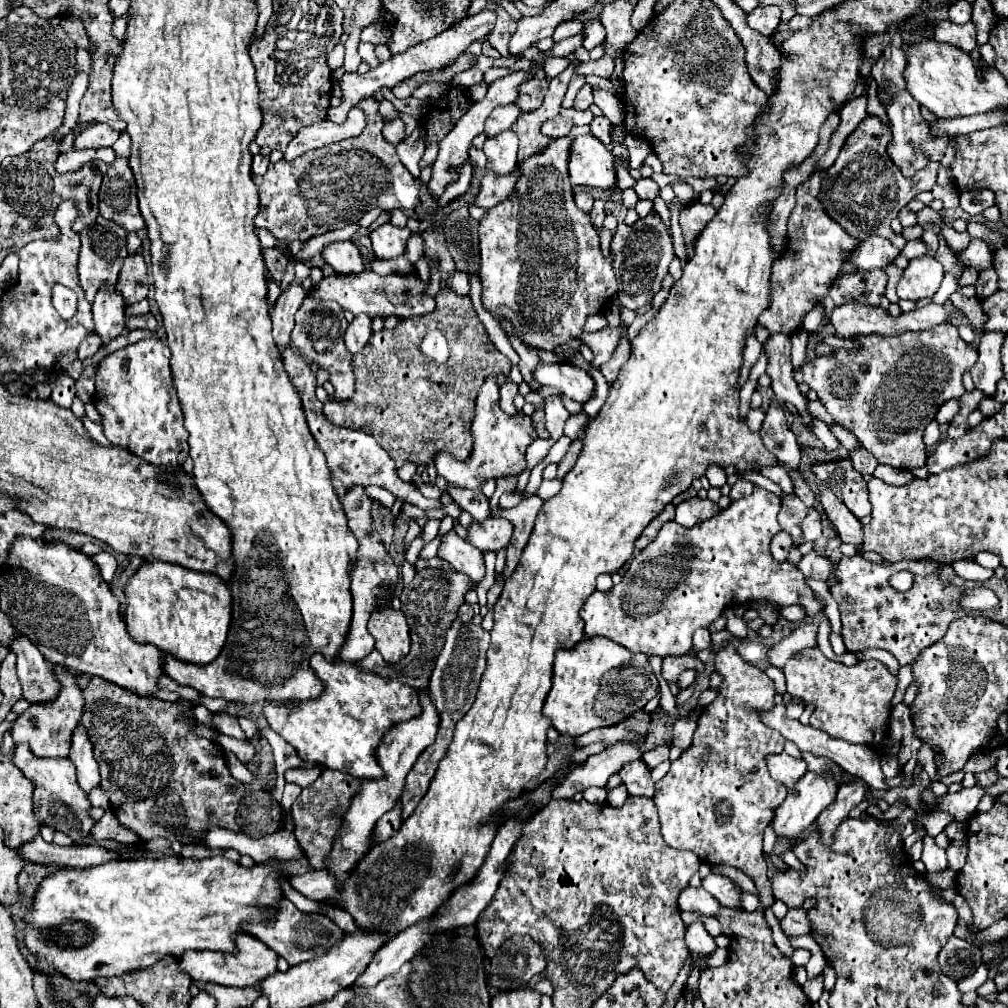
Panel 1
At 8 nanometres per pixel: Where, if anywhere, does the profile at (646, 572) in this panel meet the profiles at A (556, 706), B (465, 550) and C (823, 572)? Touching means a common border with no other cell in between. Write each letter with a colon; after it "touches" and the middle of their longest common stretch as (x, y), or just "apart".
A: touches (618, 645)
B: apart
C: touches (800, 571)

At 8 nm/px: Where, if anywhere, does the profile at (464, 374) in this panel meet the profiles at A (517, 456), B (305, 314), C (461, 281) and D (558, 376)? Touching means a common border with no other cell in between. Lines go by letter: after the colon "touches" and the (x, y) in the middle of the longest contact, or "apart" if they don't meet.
A: touches (453, 455)
B: touches (354, 383)
C: touches (460, 295)
D: apart

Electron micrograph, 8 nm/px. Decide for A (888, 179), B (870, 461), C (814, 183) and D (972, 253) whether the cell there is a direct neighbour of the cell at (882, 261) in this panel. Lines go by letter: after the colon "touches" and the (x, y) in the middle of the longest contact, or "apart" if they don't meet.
A: touches (883, 237)
B: apart
C: touches (853, 250)
D: apart

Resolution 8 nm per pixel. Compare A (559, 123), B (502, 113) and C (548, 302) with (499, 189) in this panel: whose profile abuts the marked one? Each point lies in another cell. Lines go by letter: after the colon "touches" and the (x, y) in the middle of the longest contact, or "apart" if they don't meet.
A: apart
B: apart
C: touches (513, 190)

